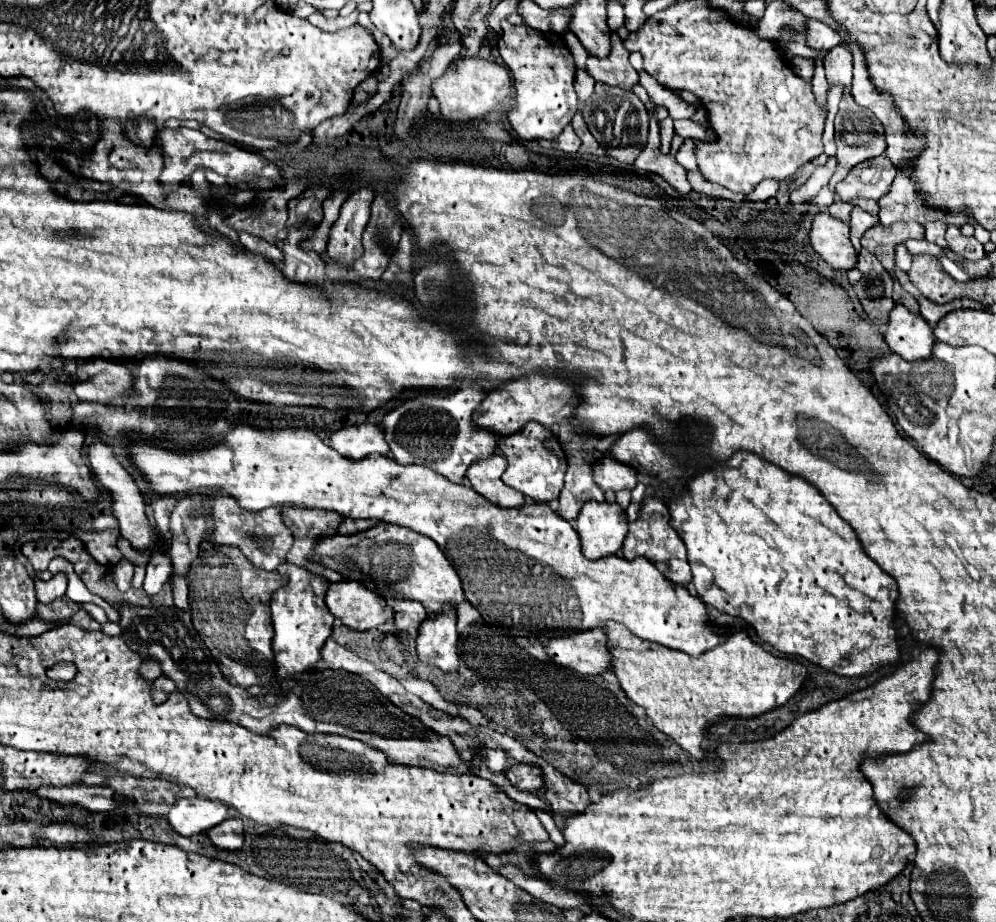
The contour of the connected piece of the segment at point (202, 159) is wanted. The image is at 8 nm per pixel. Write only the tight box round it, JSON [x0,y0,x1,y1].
[159,128,284,188]

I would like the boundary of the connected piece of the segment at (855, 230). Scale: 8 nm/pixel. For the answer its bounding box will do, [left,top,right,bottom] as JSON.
[849,208,879,250]

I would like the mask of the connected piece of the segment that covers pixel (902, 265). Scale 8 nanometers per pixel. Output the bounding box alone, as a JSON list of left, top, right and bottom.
[895,244,913,272]

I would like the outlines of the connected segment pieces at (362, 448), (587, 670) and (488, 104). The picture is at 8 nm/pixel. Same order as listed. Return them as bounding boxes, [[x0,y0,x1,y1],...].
[[331,424,389,460],[547,628,611,676],[433,58,511,122]]

